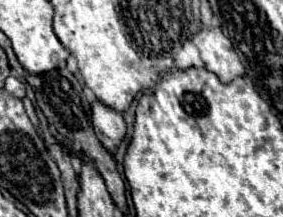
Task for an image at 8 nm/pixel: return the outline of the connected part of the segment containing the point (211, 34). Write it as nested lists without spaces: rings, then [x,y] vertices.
[[[205,28],[197,32],[191,42],[199,48],[201,60],[205,62],[205,68],[217,74],[217,78],[227,84],[233,80],[233,76],[243,76],[243,64],[233,48],[233,44],[223,36],[221,28]]]

